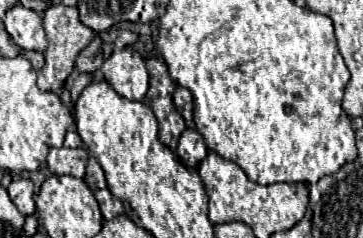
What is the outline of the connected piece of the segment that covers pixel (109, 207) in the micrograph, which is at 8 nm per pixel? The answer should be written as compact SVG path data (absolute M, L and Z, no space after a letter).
M109 189L97 190L94 192L94 195L99 206L101 206L101 214L103 214L105 220L111 220L111 218L115 218L115 216L119 216L119 214L125 212L121 200L115 198L115 196L111 196L111 194L109 194Z

